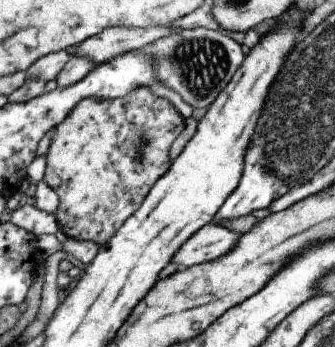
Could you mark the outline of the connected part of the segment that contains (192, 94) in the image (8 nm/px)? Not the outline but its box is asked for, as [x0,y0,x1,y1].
[140,27,243,109]

